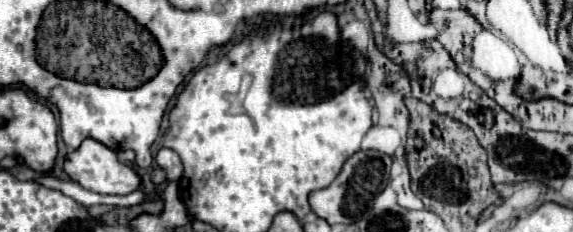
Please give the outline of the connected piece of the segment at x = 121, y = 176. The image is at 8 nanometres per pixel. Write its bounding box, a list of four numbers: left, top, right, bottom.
[65,139,141,195]

